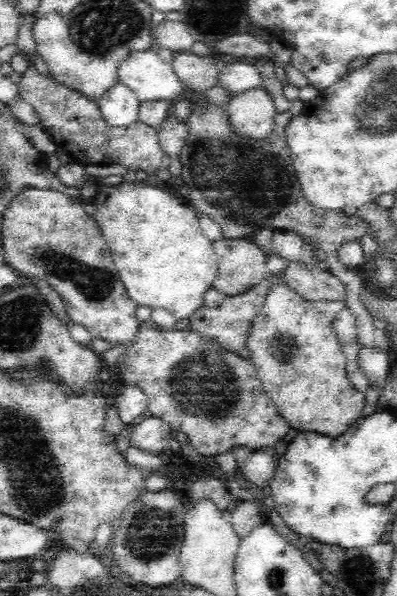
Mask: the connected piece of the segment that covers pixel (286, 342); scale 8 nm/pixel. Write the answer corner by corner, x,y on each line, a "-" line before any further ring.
284,282
274,284
248,334
246,348
250,350
250,360
258,370
262,388
272,398
282,420
300,432
338,438
362,418
366,396
354,390
346,372
346,356
334,334
334,318
344,308
346,302
310,304

